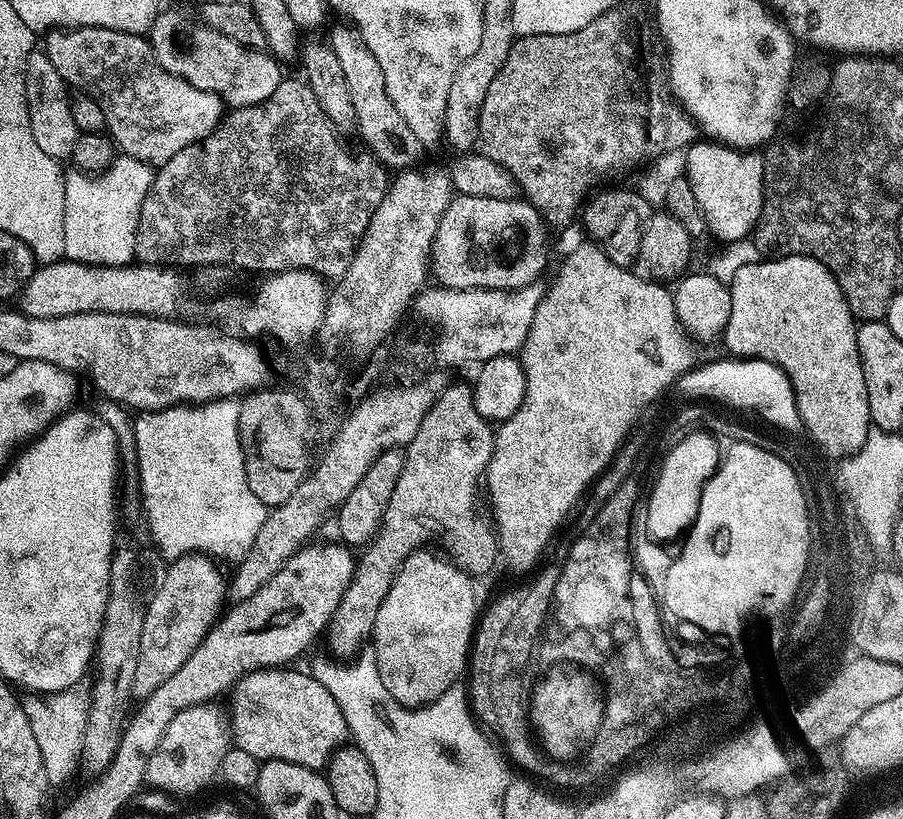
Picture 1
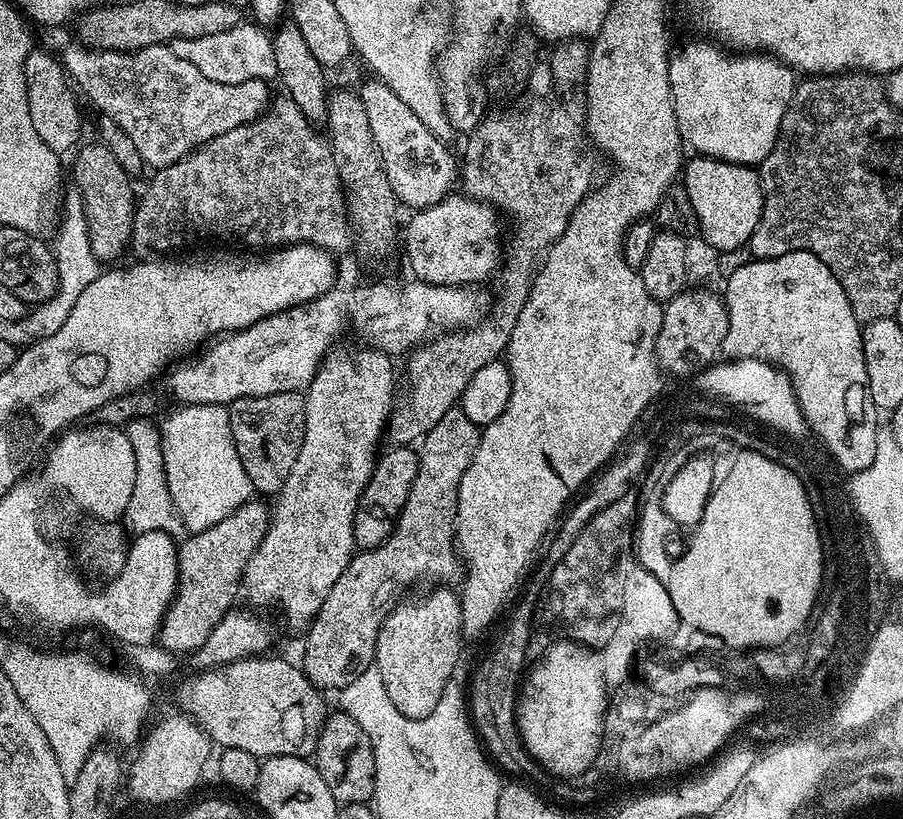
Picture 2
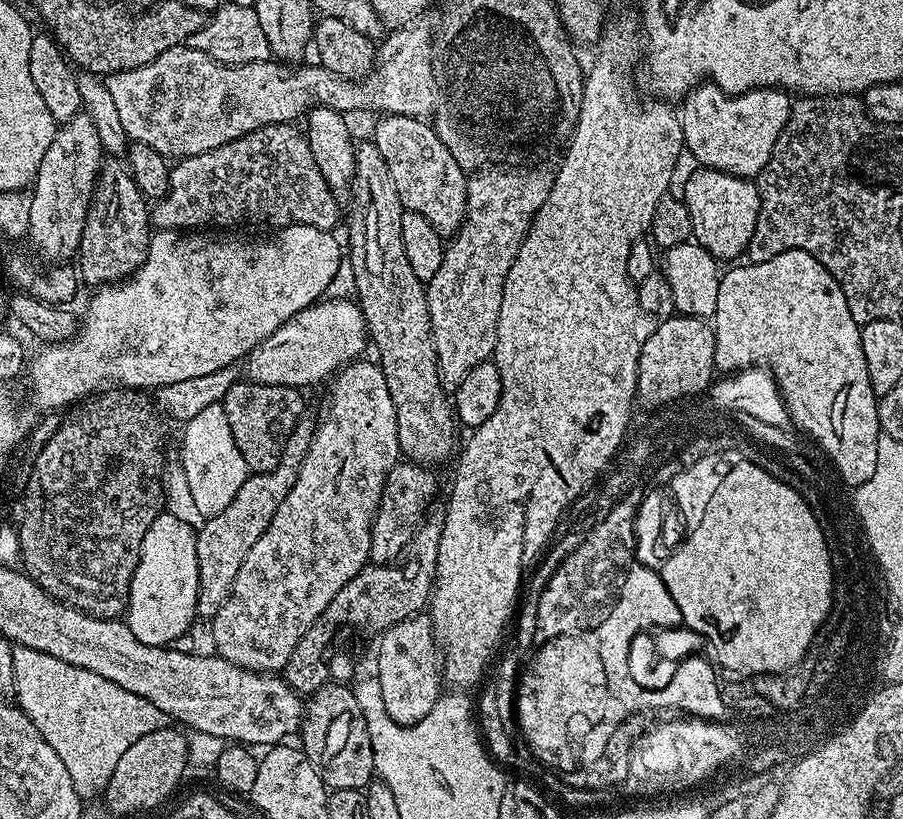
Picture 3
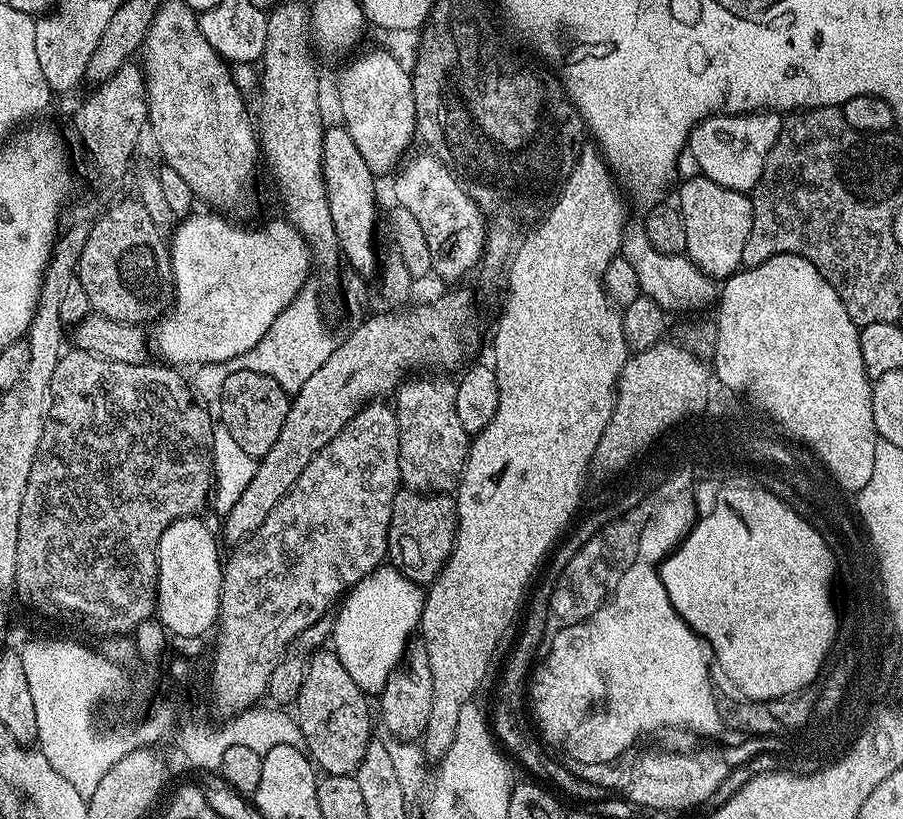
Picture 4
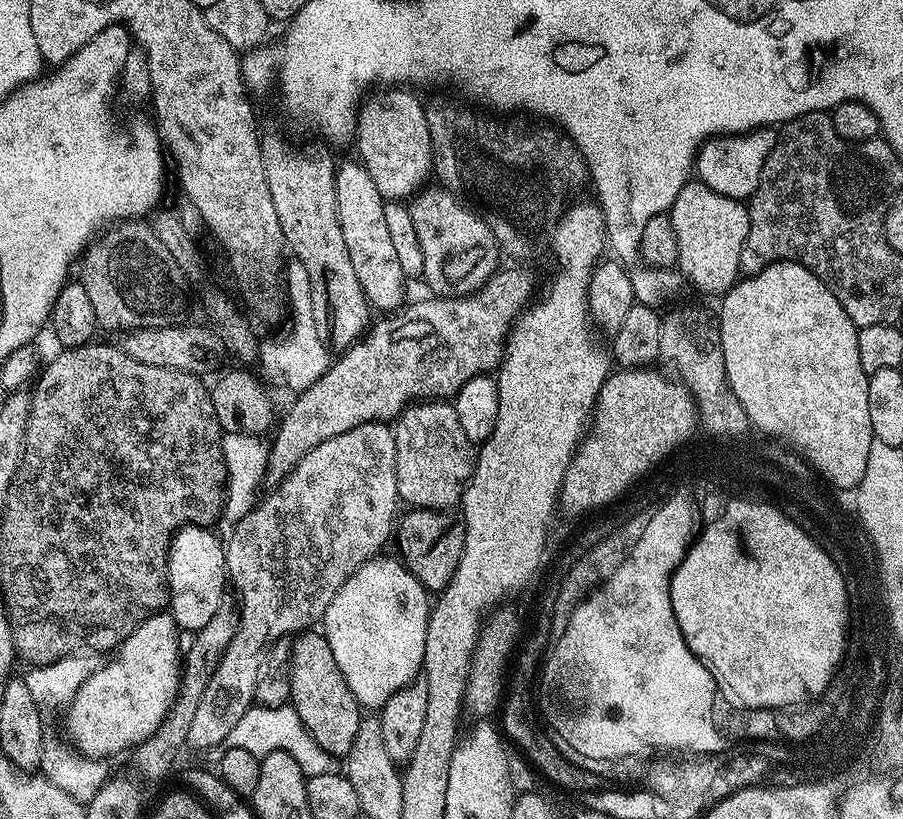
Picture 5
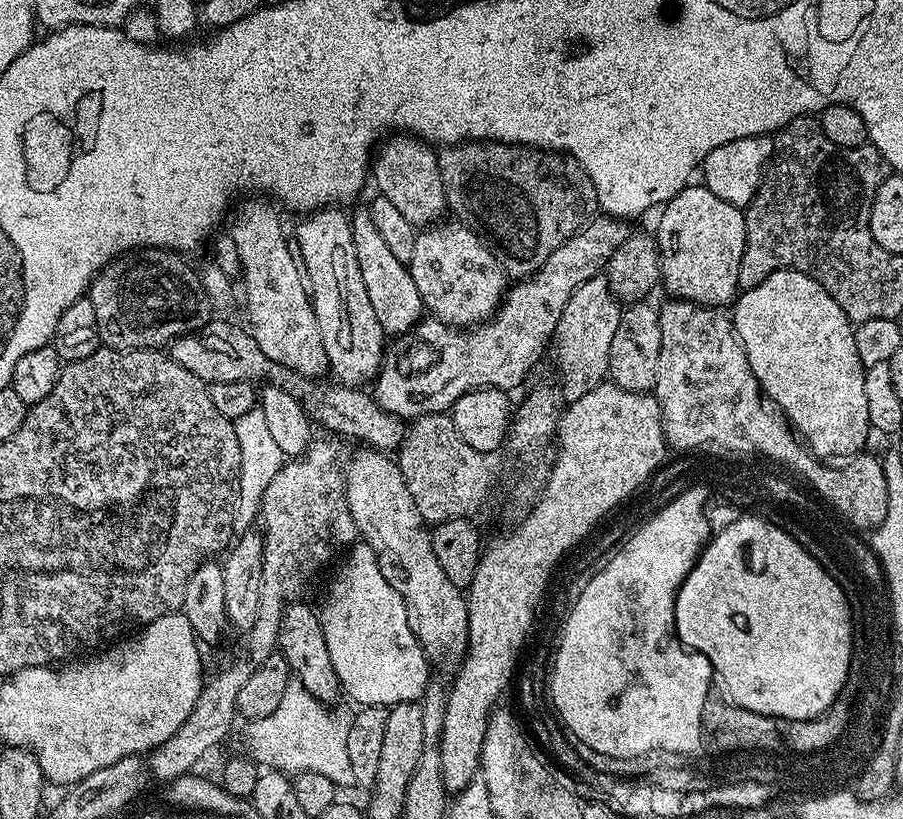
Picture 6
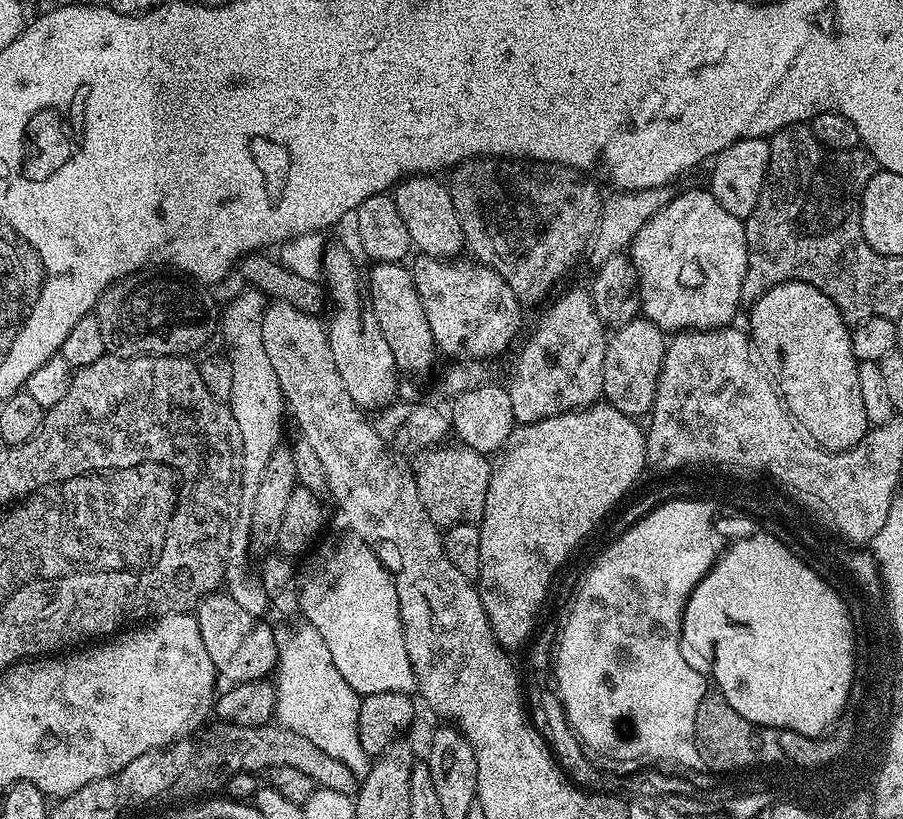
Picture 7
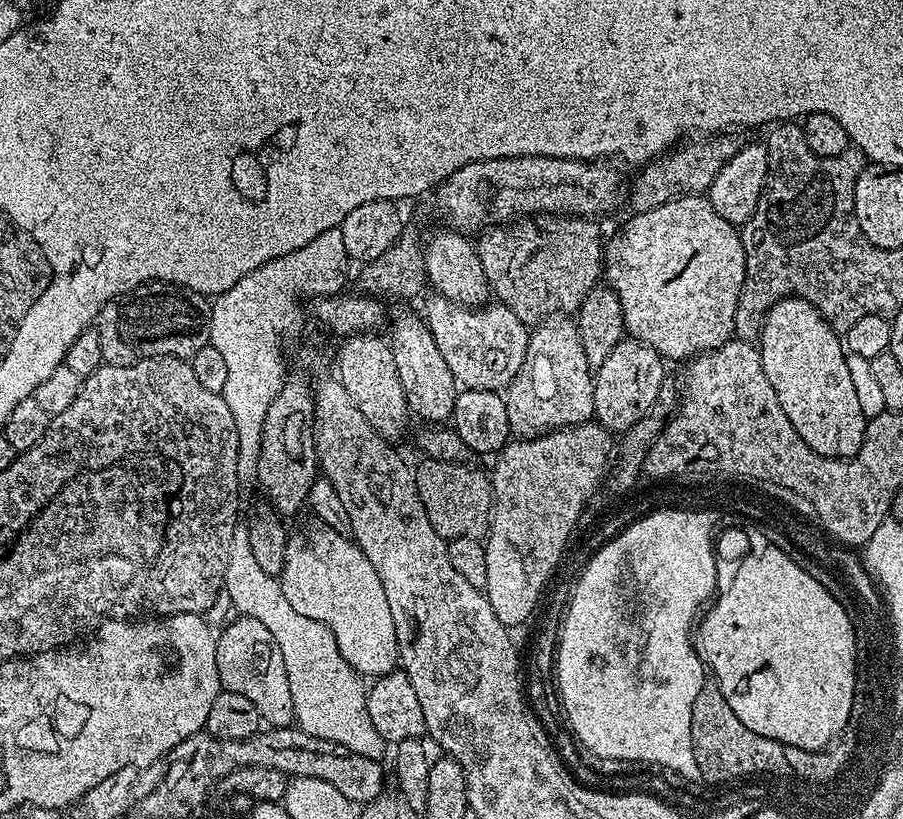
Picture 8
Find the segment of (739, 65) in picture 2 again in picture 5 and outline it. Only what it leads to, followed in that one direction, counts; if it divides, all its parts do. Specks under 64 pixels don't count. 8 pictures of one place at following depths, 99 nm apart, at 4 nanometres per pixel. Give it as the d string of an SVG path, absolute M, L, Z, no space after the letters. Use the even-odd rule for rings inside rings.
M769 126L753 128L751 132L713 136L696 153L694 172L699 183L710 186L710 190L714 190L726 198L734 198L741 202L747 201L754 194L754 190L762 178L762 166L766 166L766 158L776 145L777 135L777 129Z

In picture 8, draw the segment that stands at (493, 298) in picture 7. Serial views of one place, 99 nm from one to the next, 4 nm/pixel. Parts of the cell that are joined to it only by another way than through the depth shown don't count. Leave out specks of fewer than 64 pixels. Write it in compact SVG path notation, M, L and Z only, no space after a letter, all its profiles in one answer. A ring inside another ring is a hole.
M432 294L422 307L422 315L461 389L500 392L507 389L518 370L522 370L530 328L505 304L489 302L483 306L465 306Z

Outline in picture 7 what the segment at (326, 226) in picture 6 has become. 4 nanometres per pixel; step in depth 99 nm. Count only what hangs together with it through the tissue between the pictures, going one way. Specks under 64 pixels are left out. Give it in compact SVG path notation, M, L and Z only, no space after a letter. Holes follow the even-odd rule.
M329 243L324 251L322 280L330 297L332 321L327 321L330 354L334 354L334 366L338 366L338 374L350 398L359 408L379 410L397 399L396 376L398 369L394 354L390 354L390 346L382 335L382 326L378 326L378 318L372 312L372 305L362 291L362 276L356 273L356 260L348 248L340 244Z

